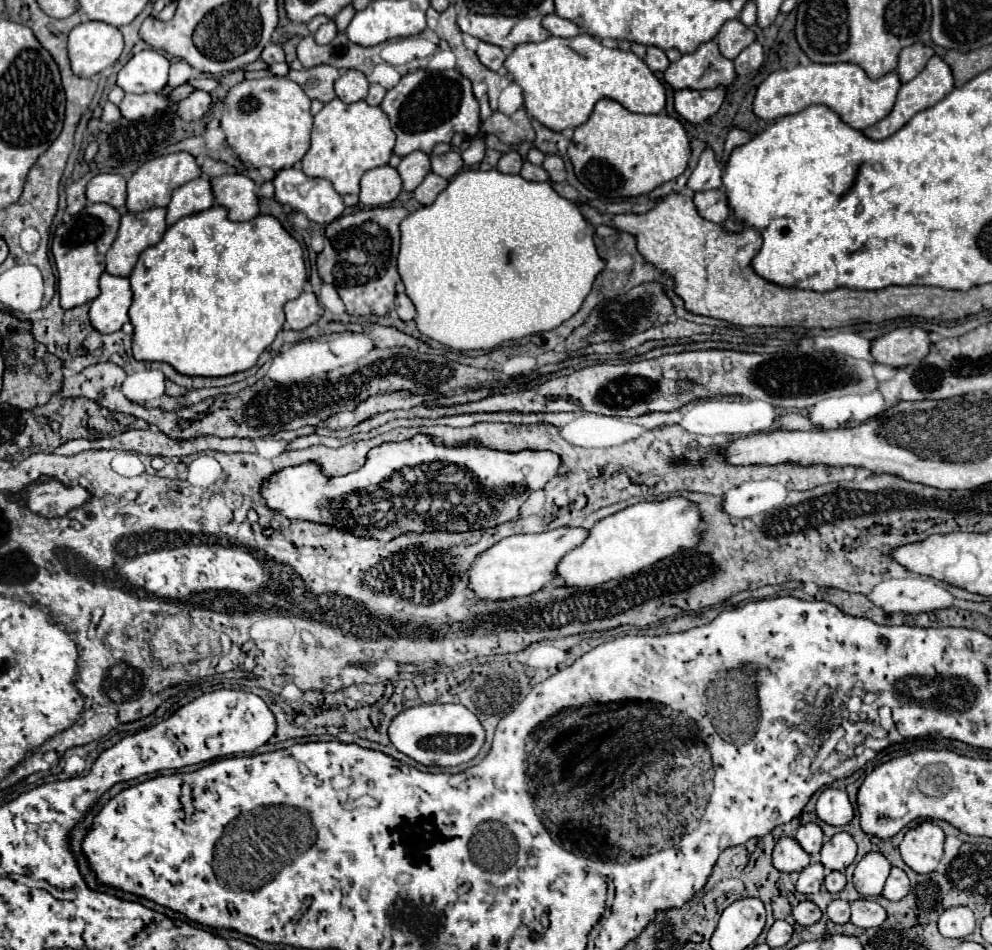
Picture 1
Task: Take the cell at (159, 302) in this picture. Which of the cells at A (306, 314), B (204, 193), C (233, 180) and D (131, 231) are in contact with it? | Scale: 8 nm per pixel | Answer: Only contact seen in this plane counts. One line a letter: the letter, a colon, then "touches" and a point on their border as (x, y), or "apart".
A: touches (285, 304)
B: touches (191, 214)
C: touches (235, 220)
D: touches (145, 249)

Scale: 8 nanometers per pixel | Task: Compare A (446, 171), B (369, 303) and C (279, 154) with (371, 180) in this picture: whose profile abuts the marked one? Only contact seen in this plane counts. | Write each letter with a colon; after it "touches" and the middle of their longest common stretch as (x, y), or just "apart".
A: apart
B: touches (377, 206)
C: apart

